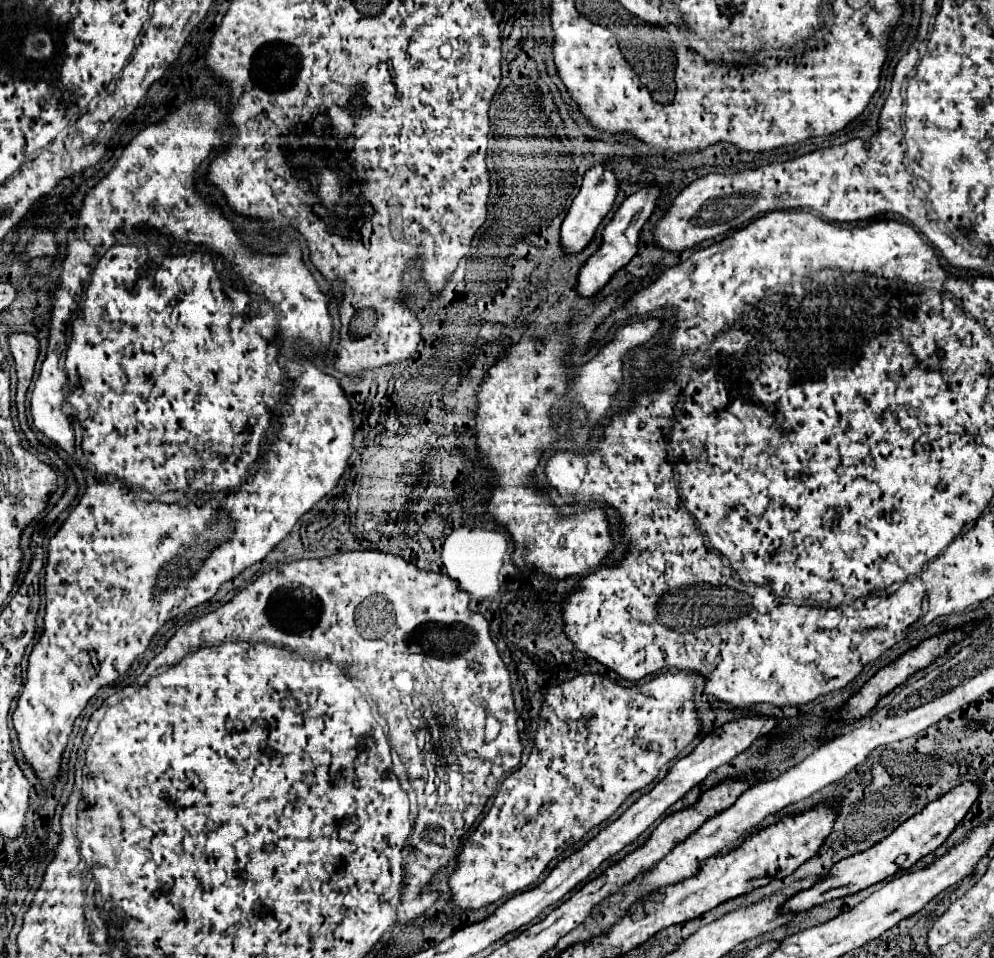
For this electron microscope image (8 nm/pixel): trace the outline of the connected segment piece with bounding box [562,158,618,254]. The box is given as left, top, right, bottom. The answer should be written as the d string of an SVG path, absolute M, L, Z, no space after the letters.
M608 158L608 162L596 162L586 174L584 174L584 182L582 188L578 192L578 196L574 198L564 222L562 222L562 244L566 248L566 252L578 252L584 246L588 246L588 242L594 238L594 232L598 230L600 222L606 218L606 214L610 212L610 208L614 206L614 200L618 196L618 178L612 166L612 160Z

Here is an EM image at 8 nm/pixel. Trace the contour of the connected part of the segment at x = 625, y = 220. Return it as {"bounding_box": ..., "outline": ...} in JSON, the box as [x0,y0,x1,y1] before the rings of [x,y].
{"bounding_box":[578,186,660,296],"outline":[[[650,186],[650,188],[642,188],[640,192],[636,192],[634,196],[628,196],[622,206],[618,208],[618,212],[614,214],[614,218],[610,220],[610,224],[604,228],[604,234],[602,234],[602,246],[600,250],[588,258],[588,262],[584,264],[584,268],[580,270],[580,276],[578,276],[578,294],[580,296],[592,296],[596,294],[596,290],[600,290],[608,280],[610,276],[620,270],[622,266],[626,266],[630,262],[630,258],[636,254],[638,250],[638,242],[640,242],[640,232],[642,232],[642,226],[648,222],[648,218],[652,216],[654,208],[656,208],[656,202],[660,198],[660,188],[658,186]]]}

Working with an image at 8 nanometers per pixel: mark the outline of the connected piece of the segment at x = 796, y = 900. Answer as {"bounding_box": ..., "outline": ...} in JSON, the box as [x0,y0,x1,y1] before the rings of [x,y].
{"bounding_box":[780,782,978,914],"outline":[[[966,782],[966,784],[950,790],[942,798],[930,802],[922,812],[908,818],[904,824],[900,824],[882,842],[874,844],[872,848],[868,848],[860,854],[854,854],[854,856],[848,856],[848,858],[836,862],[826,872],[826,876],[820,878],[820,882],[816,882],[816,886],[812,886],[808,890],[800,890],[800,894],[794,894],[792,898],[788,898],[788,902],[784,902],[784,906],[780,906],[780,914],[788,914],[788,912],[798,914],[798,912],[810,910],[814,906],[856,894],[856,892],[860,892],[860,890],[864,890],[864,888],[868,888],[876,882],[886,880],[888,876],[894,876],[898,870],[908,870],[916,860],[934,852],[950,836],[950,832],[966,816],[968,808],[972,806],[972,802],[976,798],[978,798],[978,786],[974,782]]]}

